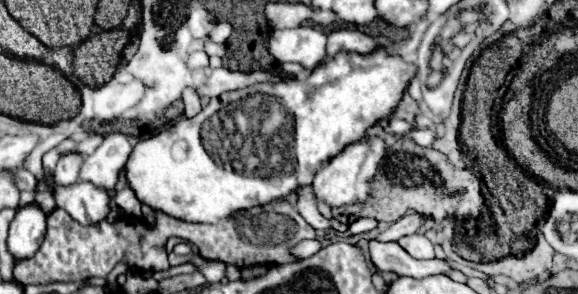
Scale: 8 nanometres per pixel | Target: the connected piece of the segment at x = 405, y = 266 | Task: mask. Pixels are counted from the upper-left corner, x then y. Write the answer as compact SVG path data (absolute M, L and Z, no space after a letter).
M370 240L370 256L378 270L396 272L398 276L426 278L432 274L450 274L452 266L448 260L432 258L432 260L416 260L400 248L398 242L380 242Z

